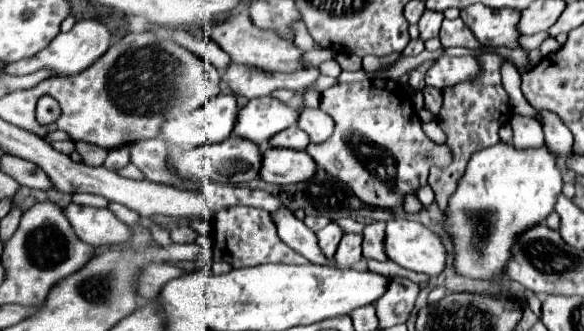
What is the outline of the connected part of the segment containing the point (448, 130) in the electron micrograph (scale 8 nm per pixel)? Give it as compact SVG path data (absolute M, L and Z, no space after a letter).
M483 53L479 57L479 65L481 65L481 75L477 79L443 89L443 107L439 111L437 123L447 135L445 143L447 147L451 147L453 161L449 163L447 169L431 169L429 179L427 179L429 187L435 191L435 201L439 209L447 207L447 197L455 191L457 179L461 177L469 161L469 155L479 149L499 143L499 135L497 135L499 127L511 119L511 107L507 103L507 93L503 89L501 73L499 73L503 59L495 53Z

